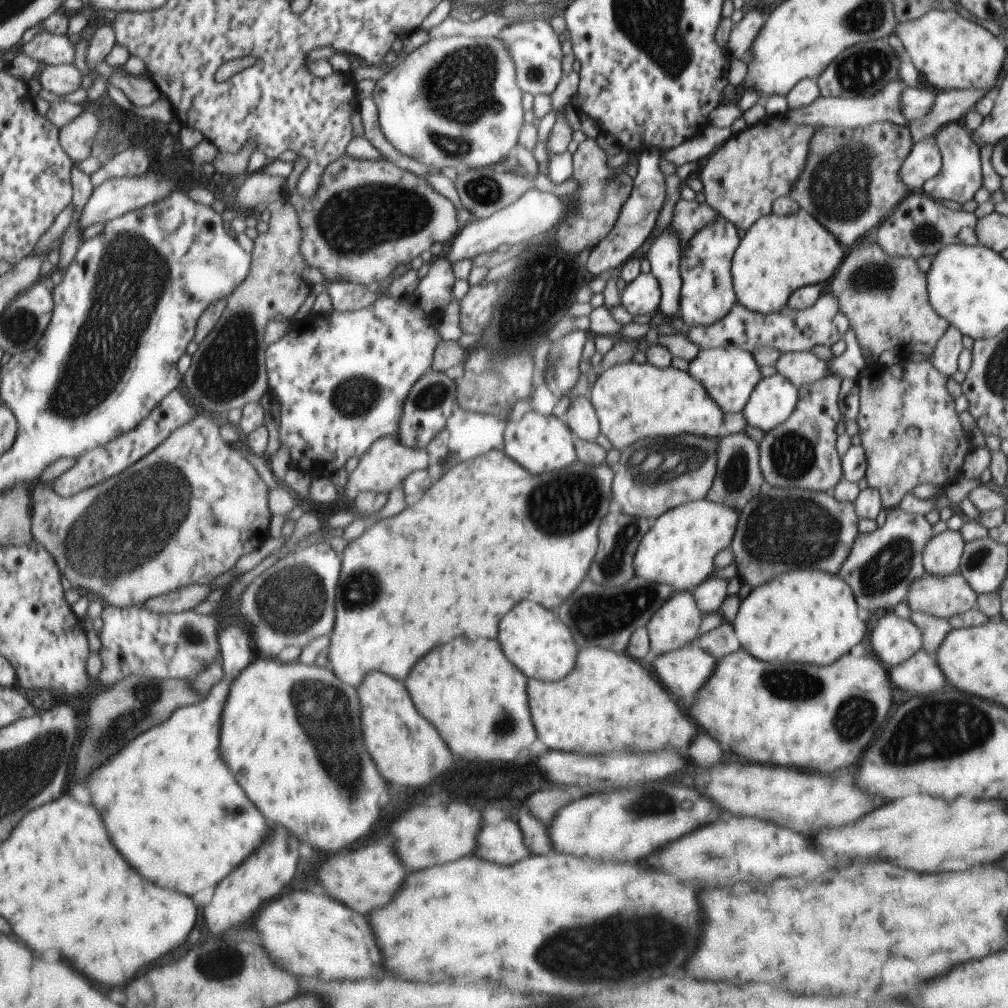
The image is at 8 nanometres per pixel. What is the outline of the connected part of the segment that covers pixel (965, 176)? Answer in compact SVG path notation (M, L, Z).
M957 122L940 126L940 131L937 135L933 135L933 140L940 152L940 169L937 176L923 183L921 192L936 201L951 200L962 205L973 198L973 194L981 188L981 182L983 182L977 144L971 140L969 131L965 130L964 126L959 126Z

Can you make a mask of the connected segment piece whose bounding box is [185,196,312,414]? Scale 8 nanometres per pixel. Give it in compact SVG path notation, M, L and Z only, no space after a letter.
M281 196L277 202L268 207L270 220L268 230L261 233L254 241L252 252L253 268L249 278L228 298L225 312L211 334L198 345L192 354L191 365L185 373L185 383L195 404L202 406L204 412L209 414L227 414L233 409L242 410L251 402L260 402L270 391L268 368L266 365L266 329L267 324L277 318L279 314L295 316L307 296L311 293L311 284L305 278L305 270L311 268L303 256L303 238L305 232L301 226L301 216L290 202L289 196Z

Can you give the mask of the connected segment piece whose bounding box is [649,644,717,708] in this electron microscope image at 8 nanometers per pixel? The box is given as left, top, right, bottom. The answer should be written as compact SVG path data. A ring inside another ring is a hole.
M686 644L675 651L653 656L649 664L653 666L653 672L657 672L663 686L673 690L673 696L677 696L677 700L689 708L705 680L713 675L716 660L697 645Z

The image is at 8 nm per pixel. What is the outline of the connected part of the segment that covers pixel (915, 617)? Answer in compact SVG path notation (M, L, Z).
M923 612L911 613L909 622L914 624L921 634L921 649L934 654L943 636L947 636L947 632L952 629L947 619L923 614Z

